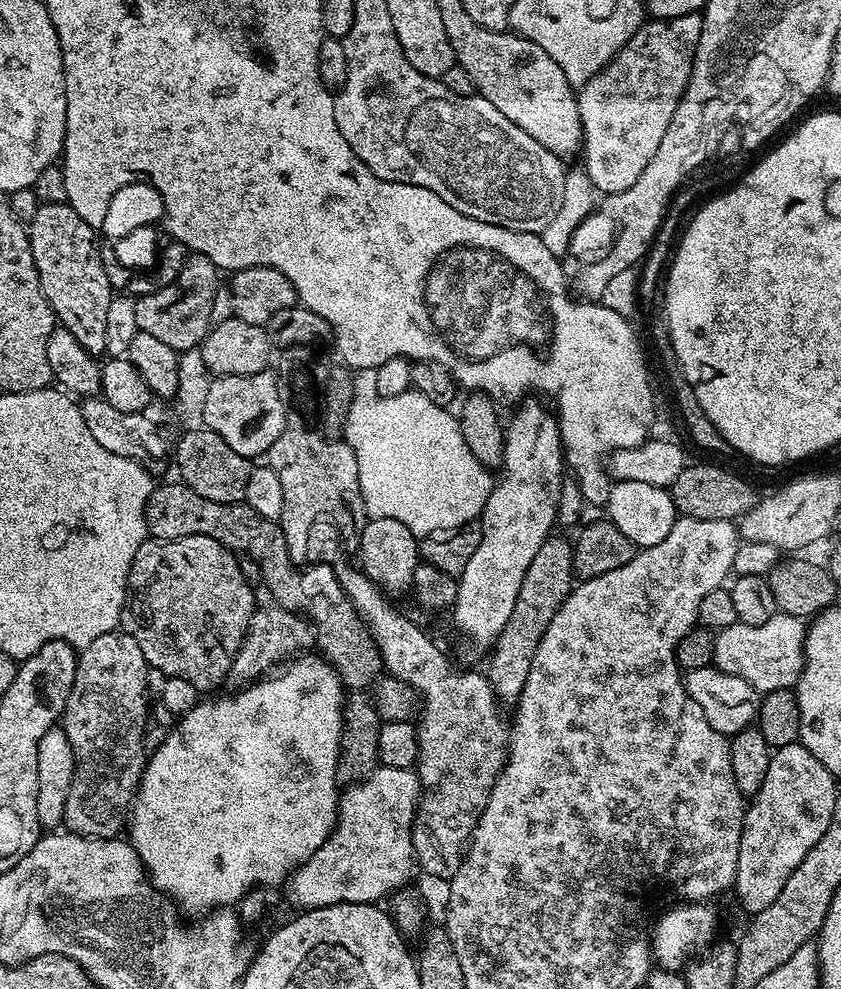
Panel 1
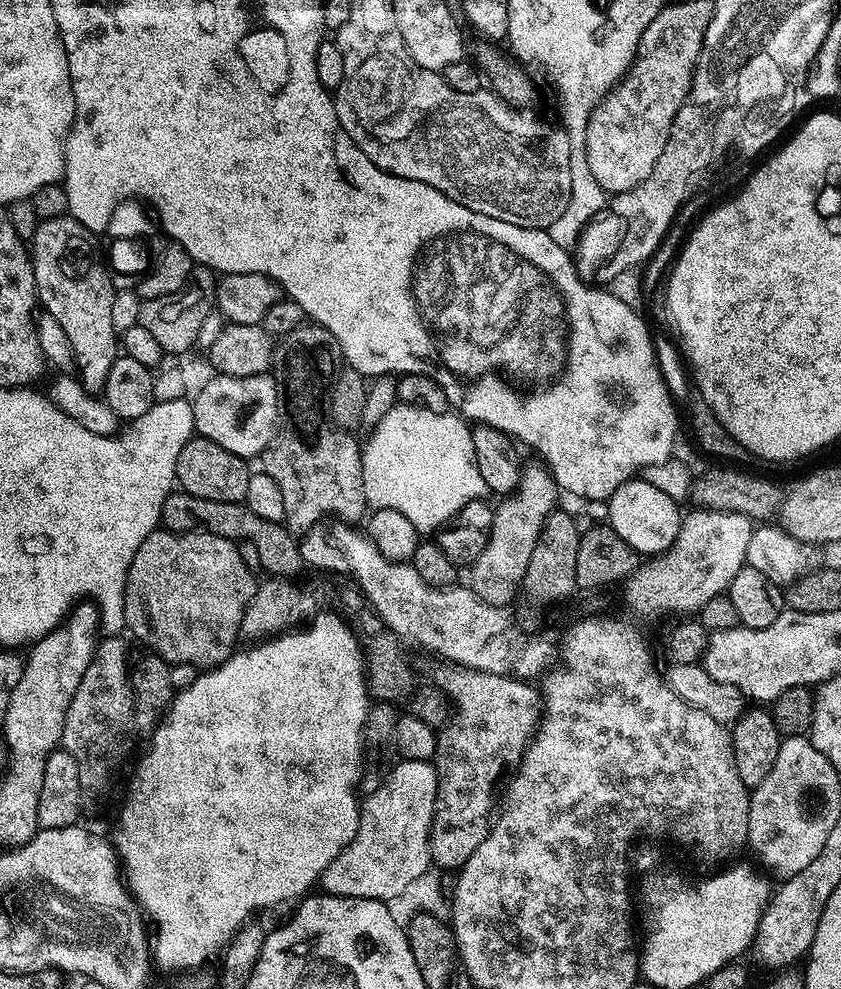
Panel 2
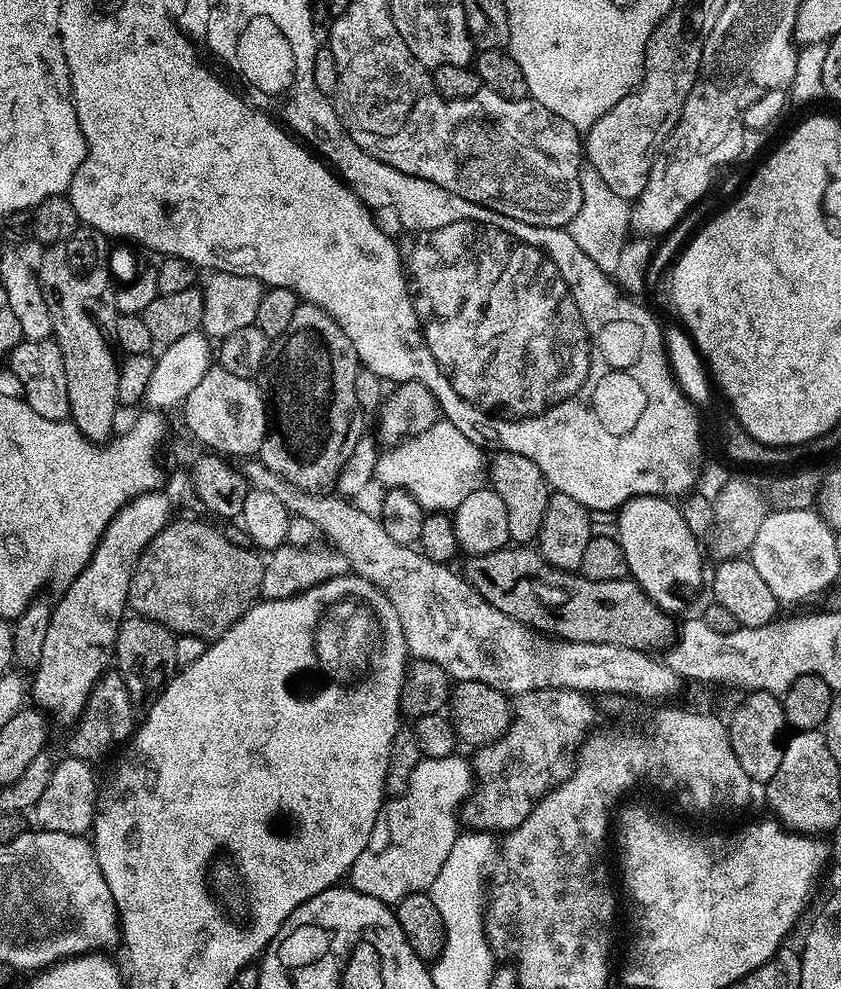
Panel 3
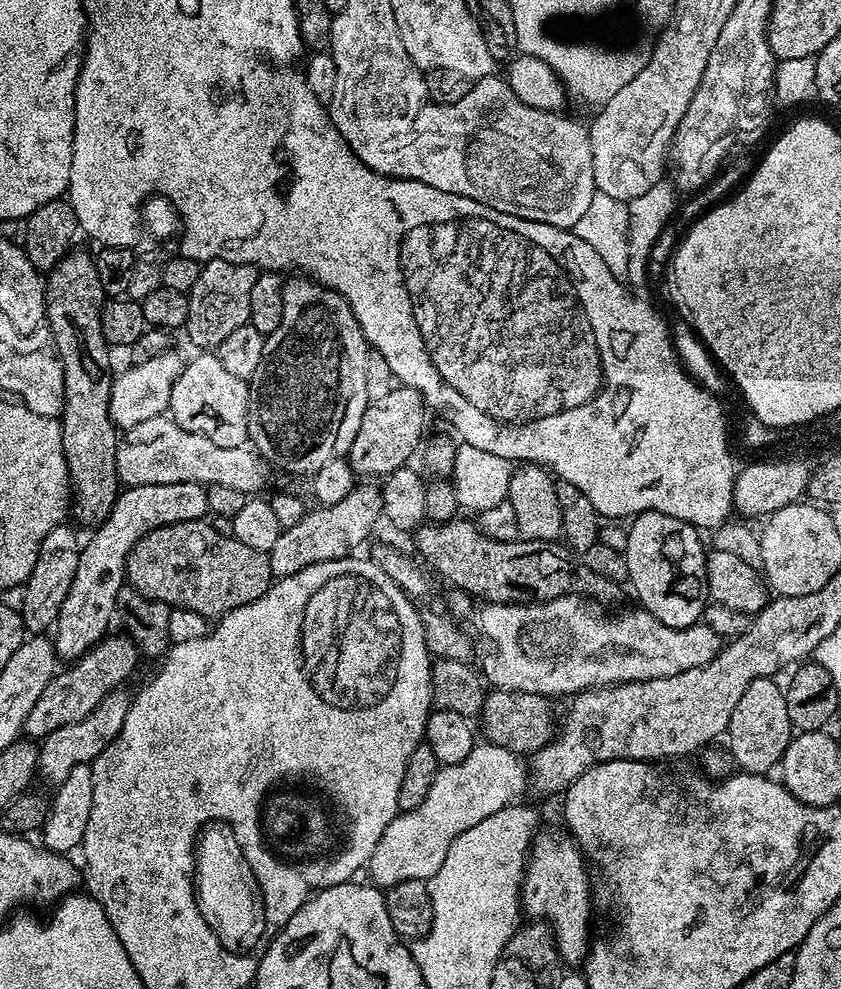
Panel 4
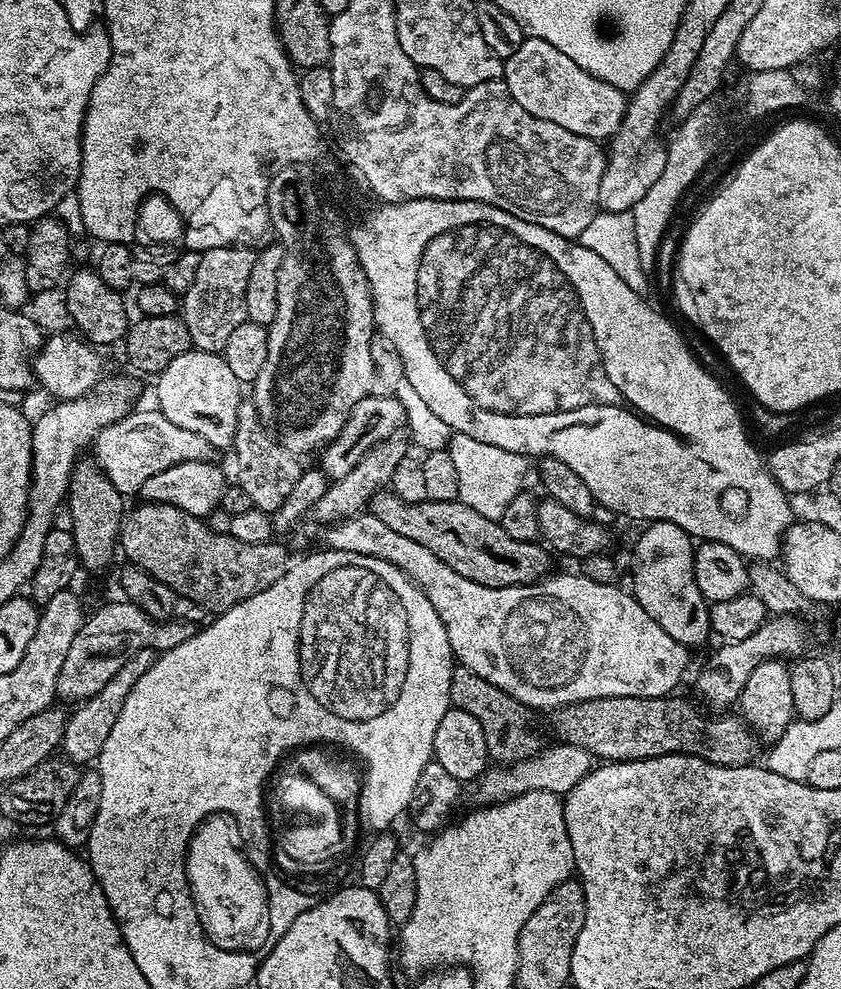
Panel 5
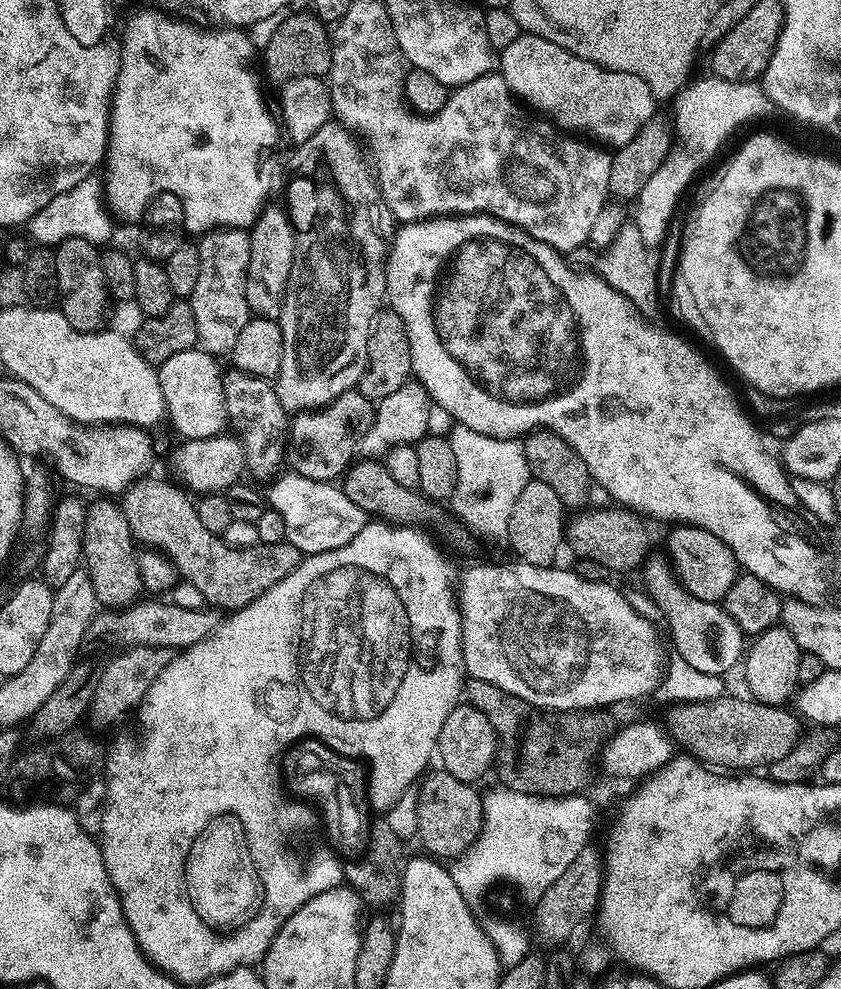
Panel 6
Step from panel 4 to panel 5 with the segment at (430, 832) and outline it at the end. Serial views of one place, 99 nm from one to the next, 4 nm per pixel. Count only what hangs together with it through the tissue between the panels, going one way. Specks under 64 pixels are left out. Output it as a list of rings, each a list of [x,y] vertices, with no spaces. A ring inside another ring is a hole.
[[[553,743],[553,748],[545,747],[529,760],[520,760],[517,764],[492,766],[475,785],[476,792],[484,802],[499,802],[512,796],[520,796],[524,792],[554,792],[567,794],[571,788],[578,786],[586,774],[594,767],[594,757],[580,746],[565,743]]]

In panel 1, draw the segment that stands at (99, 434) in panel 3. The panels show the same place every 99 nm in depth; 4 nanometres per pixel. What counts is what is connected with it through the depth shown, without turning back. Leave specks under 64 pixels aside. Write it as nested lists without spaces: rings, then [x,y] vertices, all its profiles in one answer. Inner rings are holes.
[[[66,202],[41,204],[27,229],[40,285],[57,321],[78,338],[91,356],[99,357],[106,346],[106,314],[110,311],[114,289],[100,257],[97,229],[82,222]]]

